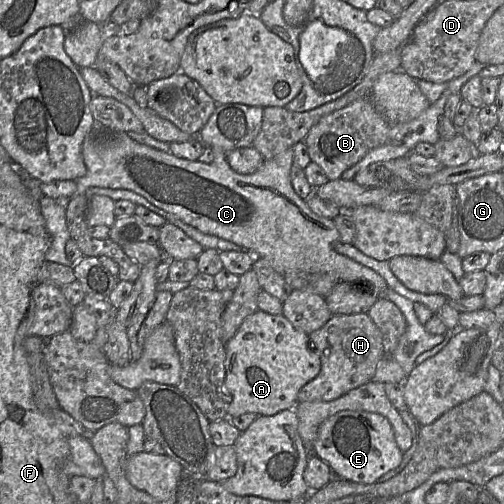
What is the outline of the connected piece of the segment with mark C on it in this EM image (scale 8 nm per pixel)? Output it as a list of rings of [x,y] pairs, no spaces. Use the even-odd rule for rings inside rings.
[[[94,127],[83,142],[82,156],[87,166],[87,173],[77,180],[75,195],[89,195],[89,189],[92,187],[131,190],[200,232],[233,242],[267,260],[281,275],[292,270],[326,273],[334,275],[340,282],[362,286],[370,289],[378,297],[385,297],[388,290],[387,282],[371,268],[336,252],[333,244],[339,241],[339,231],[334,221],[312,212],[306,202],[294,191],[290,177],[294,158],[292,148],[288,148],[270,160],[265,160],[251,174],[239,174],[230,167],[226,153],[220,149],[211,149],[214,159],[211,163],[204,163],[199,160],[176,157],[170,152],[140,144],[125,132],[111,133],[105,130],[106,128]]]

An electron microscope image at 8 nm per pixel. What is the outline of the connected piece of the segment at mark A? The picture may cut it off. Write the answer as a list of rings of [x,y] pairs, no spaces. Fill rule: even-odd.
[[[257,310],[244,319],[236,334],[225,345],[225,380],[223,392],[227,395],[227,413],[224,417],[231,420],[244,413],[271,416],[285,409],[293,409],[298,403],[298,392],[320,372],[319,355],[309,348],[310,338],[296,328],[282,314],[274,315]]]

